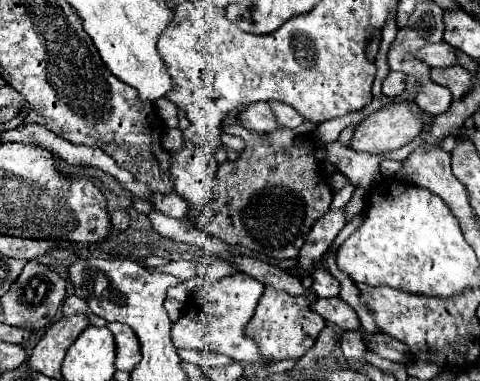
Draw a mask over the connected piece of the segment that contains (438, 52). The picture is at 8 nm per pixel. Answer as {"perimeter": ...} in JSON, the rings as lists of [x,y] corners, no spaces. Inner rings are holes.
{"perimeter":[[[445,42],[427,44],[427,46],[423,46],[421,50],[417,50],[415,56],[421,58],[423,62],[427,62],[431,68],[435,68],[435,66],[445,68],[445,66],[451,66],[451,64],[453,64],[453,66],[459,64],[455,50],[453,50],[451,46],[447,46]]]}

